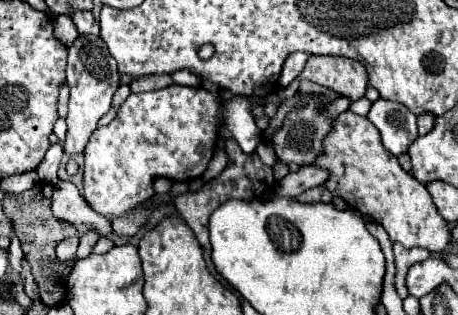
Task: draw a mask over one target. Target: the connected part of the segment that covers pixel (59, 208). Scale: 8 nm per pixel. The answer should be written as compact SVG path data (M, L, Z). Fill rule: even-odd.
M63 181L63 183L55 185L55 193L53 193L53 213L59 219L71 221L79 229L79 235L83 235L91 227L95 227L101 235L107 235L111 231L109 221L103 215L95 213L81 199L77 187L71 181Z

